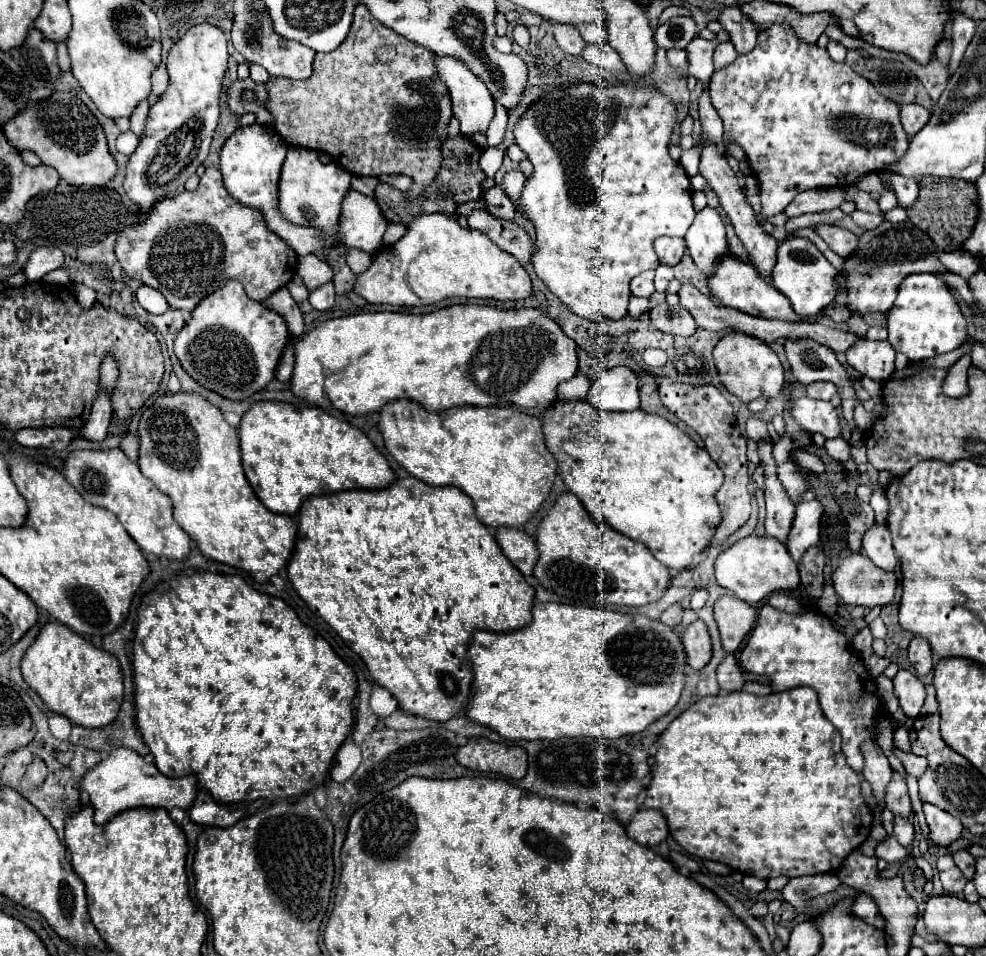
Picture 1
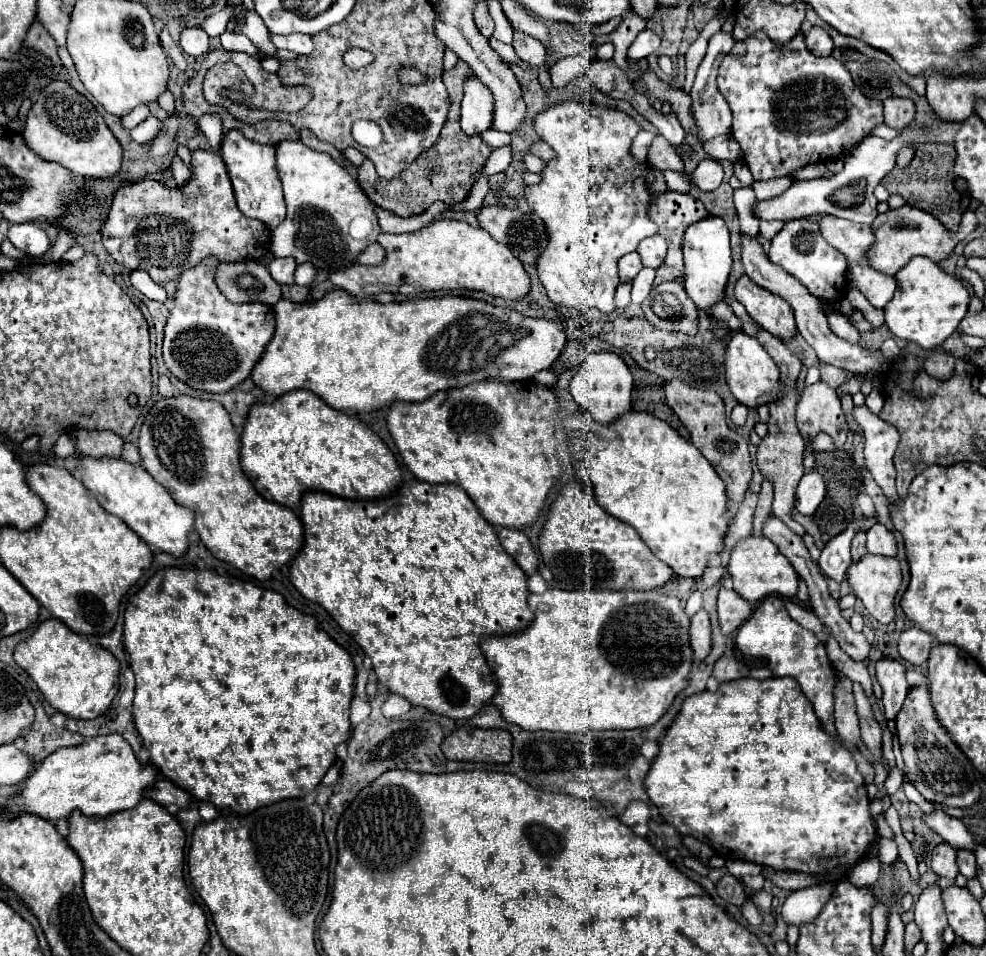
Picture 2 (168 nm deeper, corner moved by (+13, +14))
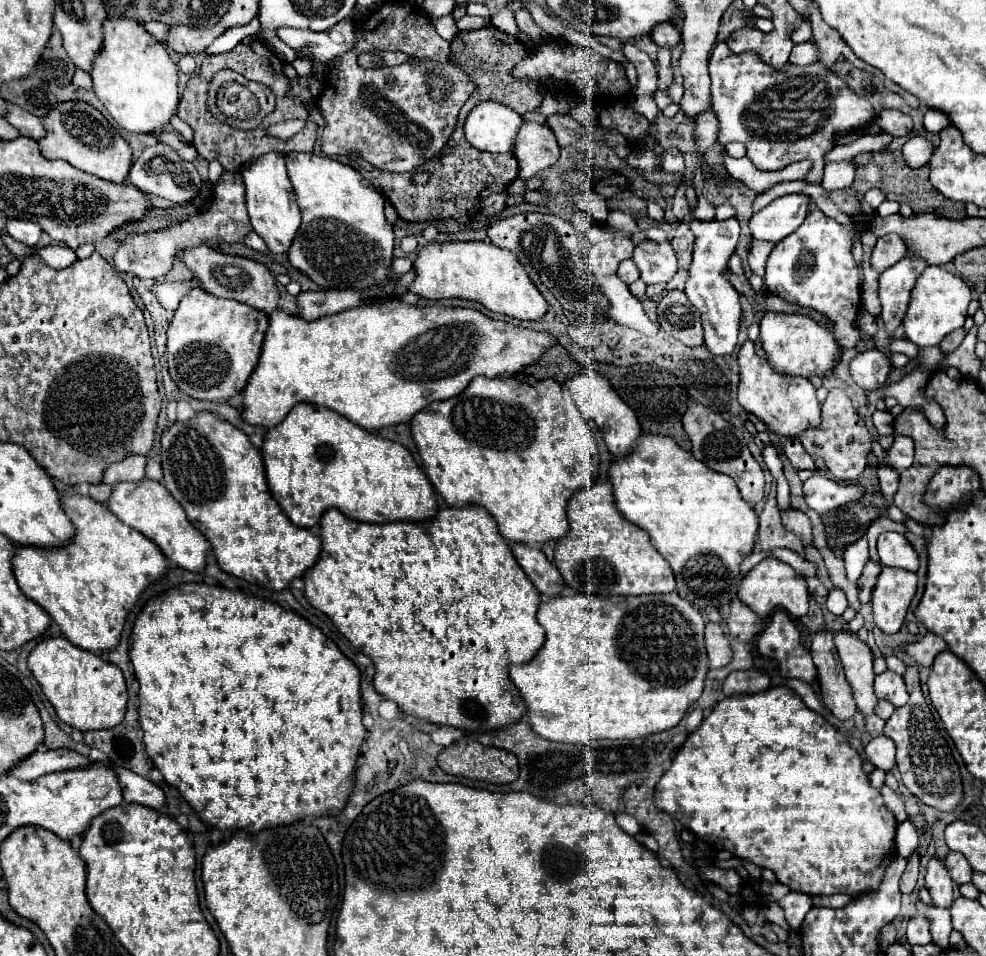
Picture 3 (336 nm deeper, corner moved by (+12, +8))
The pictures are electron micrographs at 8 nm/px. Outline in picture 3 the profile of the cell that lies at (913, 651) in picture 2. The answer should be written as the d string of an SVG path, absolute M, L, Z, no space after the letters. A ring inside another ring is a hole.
M928 633L920 643L914 643L914 645L906 645L904 647L908 659L912 663L922 665L922 667L930 667L932 661L934 661L934 657L938 653L946 651L946 649L948 649L948 643L942 637L934 635L934 633Z

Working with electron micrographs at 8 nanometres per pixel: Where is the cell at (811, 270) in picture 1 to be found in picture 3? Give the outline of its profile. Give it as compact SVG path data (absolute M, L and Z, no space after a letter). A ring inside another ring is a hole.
M812 207L804 223L788 235L788 239L774 245L764 275L768 293L778 295L792 305L816 311L834 323L836 337L844 349L856 347L864 337L864 331L856 325L860 311L860 271L852 255L856 237L860 239L862 231L854 227L848 229L836 219L826 217L818 207Z

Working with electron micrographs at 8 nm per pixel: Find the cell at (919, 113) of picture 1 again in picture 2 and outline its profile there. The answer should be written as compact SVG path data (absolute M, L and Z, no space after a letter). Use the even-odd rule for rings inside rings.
M889 97L883 101L885 105L885 125L893 129L903 129L913 123L915 119L915 103L913 99L903 97Z

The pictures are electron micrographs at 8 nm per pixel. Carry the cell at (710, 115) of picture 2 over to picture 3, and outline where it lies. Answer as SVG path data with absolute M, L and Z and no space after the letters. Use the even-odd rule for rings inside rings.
M712 111L704 113L698 121L696 121L696 135L694 139L698 141L698 147L702 153L706 153L708 147L712 147L718 139L718 123Z

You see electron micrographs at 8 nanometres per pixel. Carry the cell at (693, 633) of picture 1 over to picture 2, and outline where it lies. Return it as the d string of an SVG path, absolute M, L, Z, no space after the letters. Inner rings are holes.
M705 609L697 611L691 617L689 641L691 641L693 657L697 661L701 661L703 657L707 657L707 651L711 651L711 625L709 625L709 615L707 615Z

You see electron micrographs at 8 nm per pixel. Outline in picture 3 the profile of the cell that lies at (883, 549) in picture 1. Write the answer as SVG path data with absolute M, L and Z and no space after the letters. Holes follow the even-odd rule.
M894 531L882 533L878 537L878 553L880 553L880 563L888 567L902 567L908 571L916 571L920 567L918 553L910 545L910 541Z

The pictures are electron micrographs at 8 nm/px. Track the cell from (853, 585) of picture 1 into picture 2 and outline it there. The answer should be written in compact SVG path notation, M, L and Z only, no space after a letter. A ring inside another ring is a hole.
M865 555L849 565L845 581L879 623L893 621L893 597L901 585L897 559Z

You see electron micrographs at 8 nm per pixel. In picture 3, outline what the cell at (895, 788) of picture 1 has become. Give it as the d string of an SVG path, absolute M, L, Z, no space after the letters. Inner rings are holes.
M846 631L834 633L834 643L838 649L840 661L844 665L846 679L852 685L858 711L862 715L872 715L878 703L878 697L874 695L874 689L872 689L874 671L872 671L872 653L868 645L864 645L860 639L852 637Z

